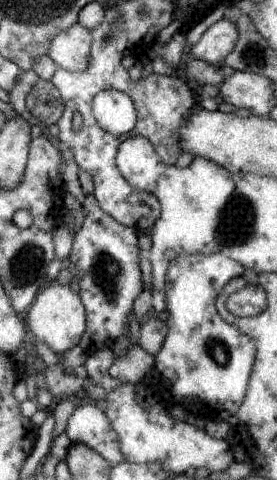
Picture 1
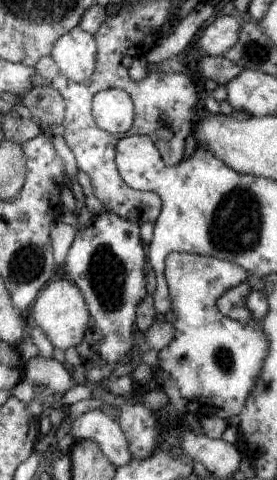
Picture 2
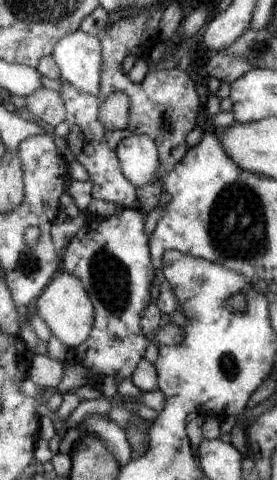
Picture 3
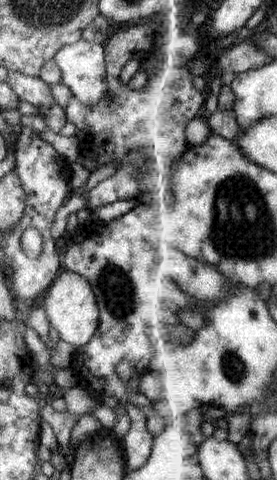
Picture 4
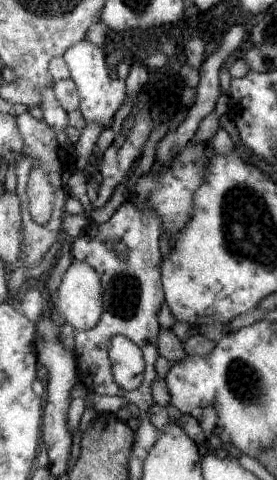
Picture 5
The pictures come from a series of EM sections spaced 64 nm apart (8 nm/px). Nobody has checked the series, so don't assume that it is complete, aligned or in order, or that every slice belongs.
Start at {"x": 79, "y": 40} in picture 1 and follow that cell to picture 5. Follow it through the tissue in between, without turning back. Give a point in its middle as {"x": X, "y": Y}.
{"x": 103, "y": 94}

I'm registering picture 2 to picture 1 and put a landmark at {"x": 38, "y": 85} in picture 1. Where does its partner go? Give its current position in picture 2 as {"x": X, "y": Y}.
{"x": 38, "y": 85}

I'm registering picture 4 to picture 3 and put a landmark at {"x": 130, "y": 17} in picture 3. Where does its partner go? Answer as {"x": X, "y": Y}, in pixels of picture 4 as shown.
{"x": 130, "y": 21}

